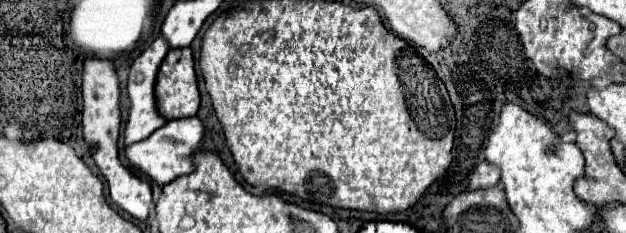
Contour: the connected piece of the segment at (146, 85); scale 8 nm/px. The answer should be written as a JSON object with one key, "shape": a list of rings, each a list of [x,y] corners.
{"shape":[[[159,36],[157,40],[153,40],[149,44],[149,48],[135,58],[131,72],[129,72],[129,84],[127,84],[127,92],[129,92],[129,100],[131,100],[131,108],[129,108],[129,118],[127,118],[127,128],[125,128],[125,144],[133,144],[139,142],[143,138],[149,138],[157,128],[165,126],[167,120],[159,114],[157,110],[157,98],[155,98],[155,78],[157,78],[157,70],[163,62],[163,58],[169,52],[169,44],[167,40],[163,40],[163,36]]]}

